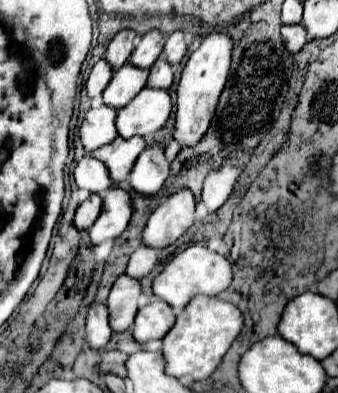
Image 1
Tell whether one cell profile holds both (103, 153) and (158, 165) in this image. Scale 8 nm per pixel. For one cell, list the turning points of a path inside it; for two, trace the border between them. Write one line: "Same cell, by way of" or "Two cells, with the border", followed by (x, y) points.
Two cells, with the border (129, 178), (130, 172), (133, 170), (133, 167), (135, 166), (135, 161), (137, 161), (139, 155), (148, 147), (149, 142)

